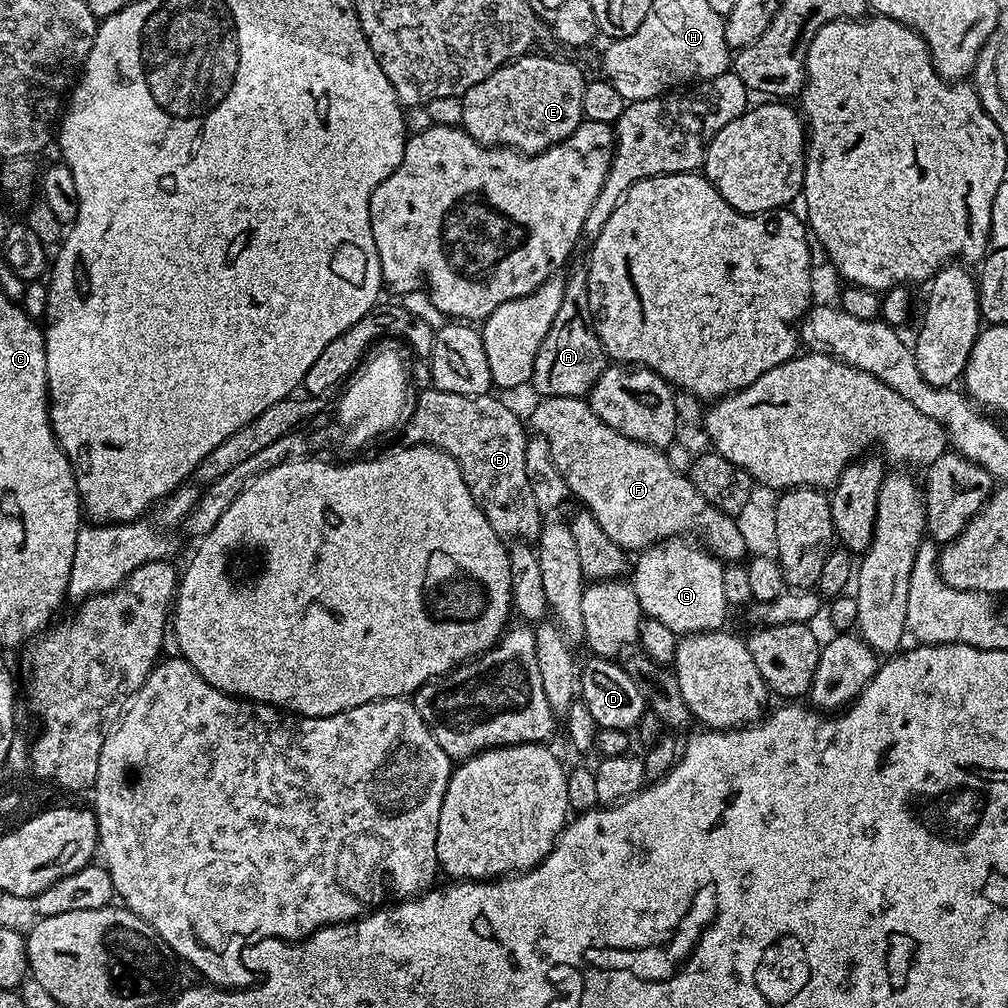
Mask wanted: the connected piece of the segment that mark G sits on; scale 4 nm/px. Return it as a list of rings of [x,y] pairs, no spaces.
[[[688,538],[661,540],[651,548],[643,549],[640,556],[635,557],[634,571],[630,576],[632,589],[638,594],[641,613],[652,620],[662,622],[662,626],[670,626],[677,637],[694,635],[697,632],[715,632],[725,627],[724,619],[730,613],[723,586],[723,570],[725,565],[717,560],[707,548]]]

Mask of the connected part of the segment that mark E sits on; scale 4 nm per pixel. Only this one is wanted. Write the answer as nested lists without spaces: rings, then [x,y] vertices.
[[[529,54],[510,60],[490,78],[470,86],[463,94],[460,124],[487,148],[514,148],[535,154],[562,142],[584,120],[582,94],[586,75],[568,60]]]

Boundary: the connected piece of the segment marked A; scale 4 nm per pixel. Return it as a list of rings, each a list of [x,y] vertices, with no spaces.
[[[580,266],[572,273],[567,273],[562,306],[550,326],[550,334],[546,334],[546,342],[538,346],[538,354],[534,358],[534,370],[530,384],[531,387],[536,387],[537,397],[587,397],[594,382],[604,373],[605,368],[609,367],[609,357],[594,331],[589,298],[587,267]]]

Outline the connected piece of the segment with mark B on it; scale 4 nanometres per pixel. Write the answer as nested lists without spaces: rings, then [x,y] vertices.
[[[423,389],[404,429],[404,442],[448,453],[458,462],[463,481],[496,533],[506,540],[534,542],[544,525],[544,514],[534,499],[526,473],[528,430],[517,414],[495,395],[450,394]]]

